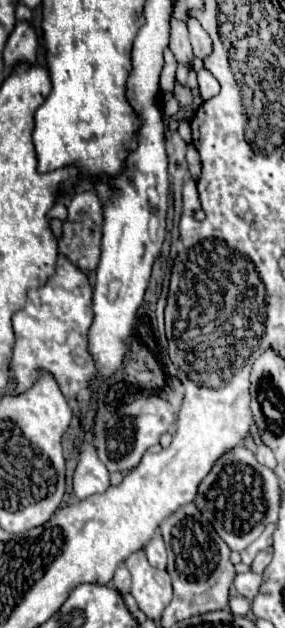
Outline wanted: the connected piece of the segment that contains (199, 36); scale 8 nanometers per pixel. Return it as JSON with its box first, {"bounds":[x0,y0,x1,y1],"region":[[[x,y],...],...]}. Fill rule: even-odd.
{"bounds":[188,18,212,60],"region":[[[196,18],[188,20],[188,32],[190,32],[190,44],[194,50],[194,56],[204,60],[212,52],[212,40],[210,40],[208,32],[198,24]]]}

